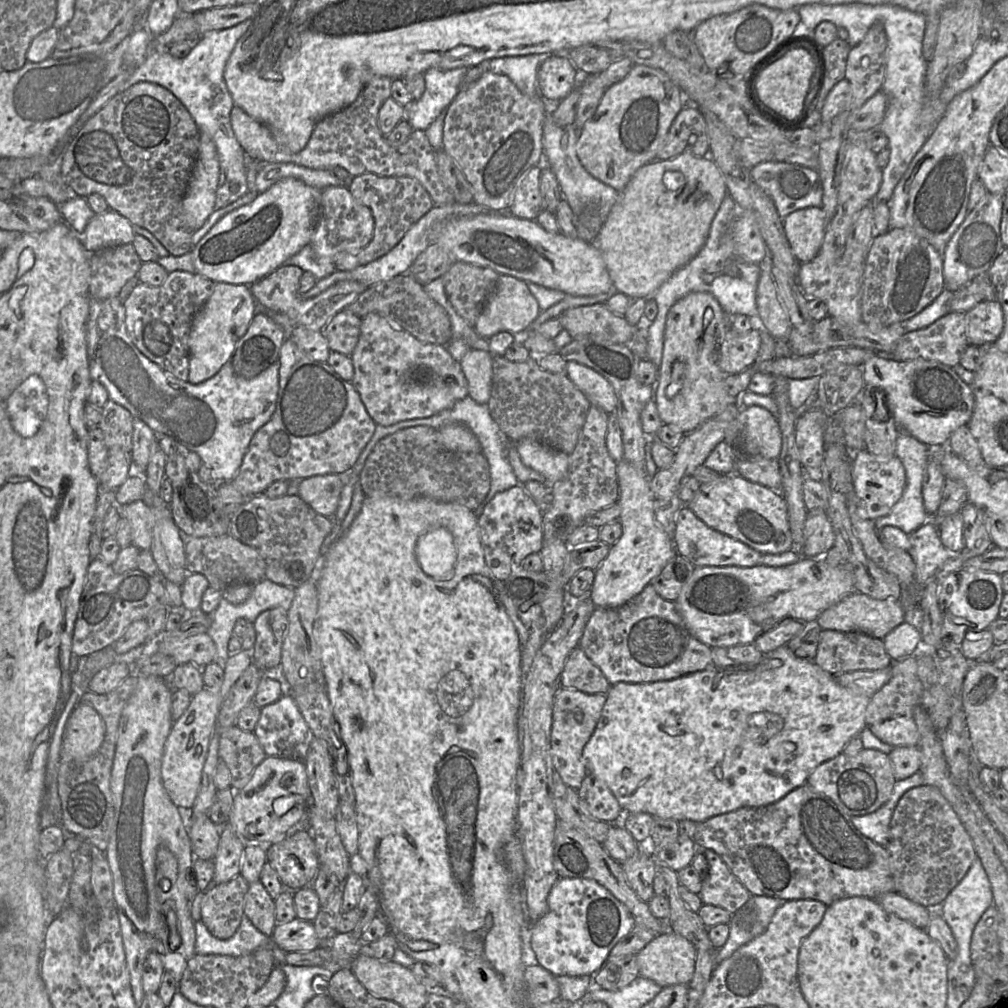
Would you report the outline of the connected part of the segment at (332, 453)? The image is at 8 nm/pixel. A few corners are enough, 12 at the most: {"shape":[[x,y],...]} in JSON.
{"shape":[[287,337],[270,420],[232,481],[350,472],[377,426],[352,382]]}

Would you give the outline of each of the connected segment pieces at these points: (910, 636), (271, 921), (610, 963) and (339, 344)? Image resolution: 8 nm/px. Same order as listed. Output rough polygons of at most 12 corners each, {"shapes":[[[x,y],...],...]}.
{"shapes":[[[903,622],[883,638],[894,662],[916,655],[920,629]],[[260,881],[249,884],[244,915],[266,936],[275,901]],[[636,955],[606,960],[593,983],[617,991],[639,975]],[[338,312],[322,329],[331,351],[351,356],[362,317]]]}

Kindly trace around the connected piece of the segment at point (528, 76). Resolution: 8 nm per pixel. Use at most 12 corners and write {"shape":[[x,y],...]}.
{"shape":[[546,53],[501,57],[487,72],[506,75],[537,98],[537,73]]}

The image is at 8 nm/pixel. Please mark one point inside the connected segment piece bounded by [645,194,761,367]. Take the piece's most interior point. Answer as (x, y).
(718, 269)

